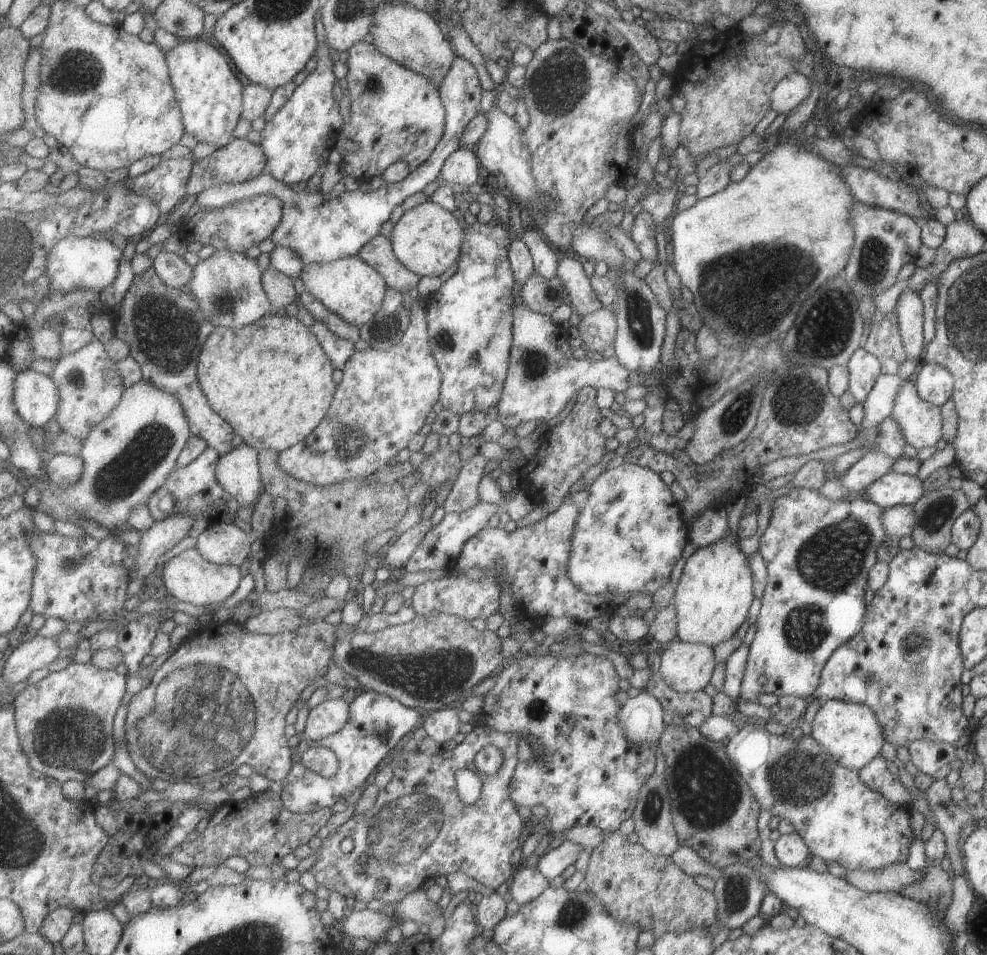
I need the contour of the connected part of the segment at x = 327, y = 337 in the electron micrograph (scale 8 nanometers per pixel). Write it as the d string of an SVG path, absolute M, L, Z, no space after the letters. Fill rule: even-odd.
M316 321L310 328L317 338L322 342L323 348L327 351L329 358L334 362L337 369L343 371L350 358L356 353L354 342L346 341L338 334L327 328L326 324Z

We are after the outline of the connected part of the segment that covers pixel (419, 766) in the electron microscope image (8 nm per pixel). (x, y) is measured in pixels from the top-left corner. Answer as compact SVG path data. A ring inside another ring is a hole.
M481 724L480 726L474 727L474 729L467 734L466 738L457 745L457 748L441 748L439 753L430 756L427 756L425 752L418 751L418 748L416 751L404 753L404 766L399 766L393 770L392 779L386 784L386 787L383 787L379 790L379 795L374 805L362 813L352 815L340 827L332 830L331 833L322 841L316 841L311 846L310 851L313 854L316 853L318 859L315 861L314 865L309 868L309 872L313 874L317 884L319 886L326 887L331 891L331 893L333 893L333 891L336 891L335 894L341 893L344 897L349 896L349 894L352 892L354 894L355 900L364 901L365 903L371 902L371 900L375 899L383 900L385 903L398 903L399 901L402 901L408 894L418 891L421 886L423 886L423 882L432 882L433 879L439 878L439 876L447 876L447 874L451 874L451 872L457 872L457 870L465 872L467 876L475 879L485 886L493 888L494 890L497 890L501 884L505 884L506 882L510 881L509 878L514 876L513 870L515 868L515 864L511 864L511 856L513 856L513 852L515 852L515 850L521 846L521 834L523 834L523 826L526 821L524 818L521 818L521 814L519 814L519 808L517 808L517 805L515 805L515 802L513 802L513 800L511 800L511 796L509 796L509 786L511 786L511 780L513 780L513 776L515 776L515 768L517 768L517 764L519 764L520 738L523 737L521 737L519 733L499 732L490 729L487 725ZM487 747L501 749L501 752L504 756L504 761L501 765L500 771L495 776L489 776L488 774L481 772L476 767L477 753L481 749L485 749ZM461 768L471 768L483 779L484 785L482 788L482 795L481 798L475 802L475 804L465 804L461 798L460 792L458 791L456 774Z

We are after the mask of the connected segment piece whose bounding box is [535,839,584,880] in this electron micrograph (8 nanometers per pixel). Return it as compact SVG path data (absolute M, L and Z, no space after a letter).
M563 839L562 843L556 849L548 853L545 852L539 857L535 867L539 868L549 880L561 877L561 874L563 874L571 864L575 866L577 860L579 860L579 853L582 851L582 848L584 847L579 843Z

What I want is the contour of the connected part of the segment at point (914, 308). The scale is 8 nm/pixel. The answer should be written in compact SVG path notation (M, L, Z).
M907 287L900 292L896 300L893 312L897 315L900 341L907 358L919 359L926 345L922 331L923 307L919 293Z

